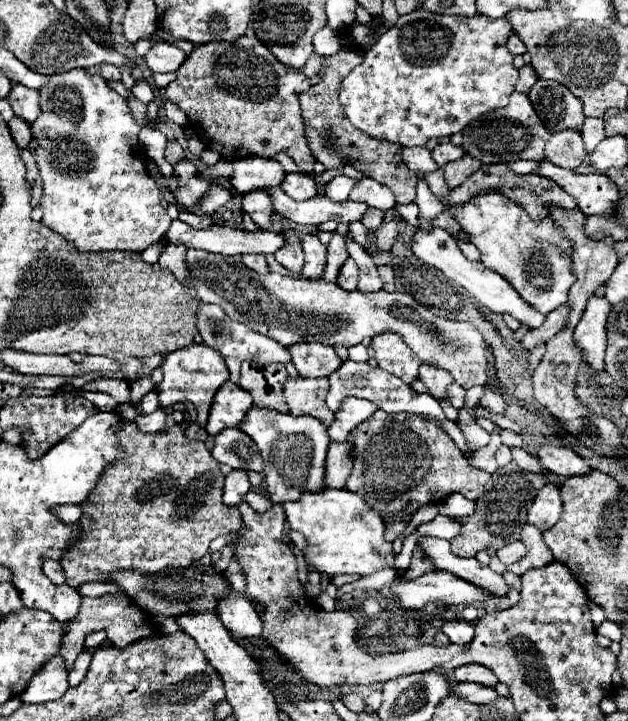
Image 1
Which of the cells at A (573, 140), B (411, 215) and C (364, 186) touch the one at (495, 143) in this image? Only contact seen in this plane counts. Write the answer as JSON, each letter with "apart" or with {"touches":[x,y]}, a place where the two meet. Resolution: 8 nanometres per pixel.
{"A":{"touches":[545,144]},"B":"apart","C":"apart"}

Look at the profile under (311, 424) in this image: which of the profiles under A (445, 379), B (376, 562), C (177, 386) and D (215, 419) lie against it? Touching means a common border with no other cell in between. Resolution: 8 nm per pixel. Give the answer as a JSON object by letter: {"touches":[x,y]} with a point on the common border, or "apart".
{"A":"apart","B":{"touches":[305,493]},"C":"apart","D":{"touches":[243,416]}}

